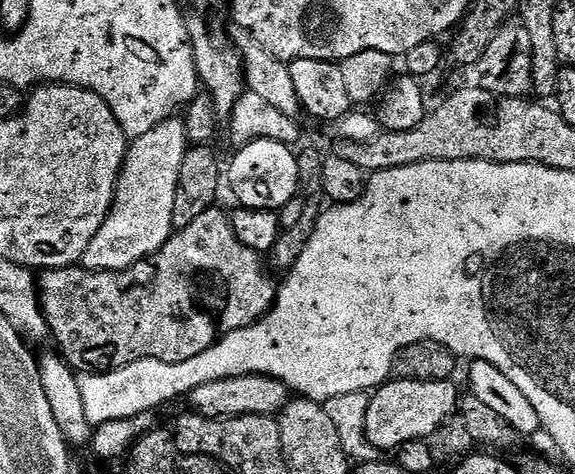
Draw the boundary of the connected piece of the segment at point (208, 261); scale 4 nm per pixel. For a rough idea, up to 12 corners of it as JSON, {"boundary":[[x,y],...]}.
{"boundary":[[214,206],[133,268],[50,268],[70,368],[187,362],[277,298]]}

